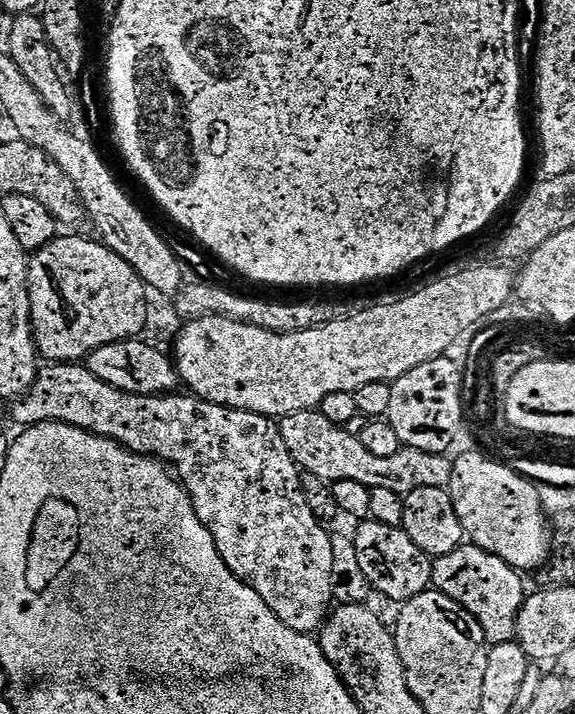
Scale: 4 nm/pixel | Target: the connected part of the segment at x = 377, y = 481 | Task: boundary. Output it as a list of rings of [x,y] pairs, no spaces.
[[[320,410],[296,412],[293,416],[285,416],[279,421],[278,427],[290,454],[296,459],[297,465],[307,475],[309,472],[310,475],[317,476],[320,480],[362,482],[362,486],[367,488],[394,490],[394,494],[406,498],[412,492],[417,492],[423,488],[448,488],[454,479],[454,464],[448,456],[401,447],[400,454],[394,458],[378,458],[378,454],[370,454],[370,450],[366,450],[366,446],[355,431],[341,428],[340,425],[330,422],[330,418],[326,418],[323,411]]]

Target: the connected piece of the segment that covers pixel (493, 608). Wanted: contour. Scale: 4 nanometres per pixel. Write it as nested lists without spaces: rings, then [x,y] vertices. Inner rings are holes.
[[[468,542],[450,554],[435,557],[432,566],[432,583],[435,591],[454,598],[482,626],[489,645],[510,644],[516,640],[516,623],[526,599],[521,573],[502,558],[485,548]]]

